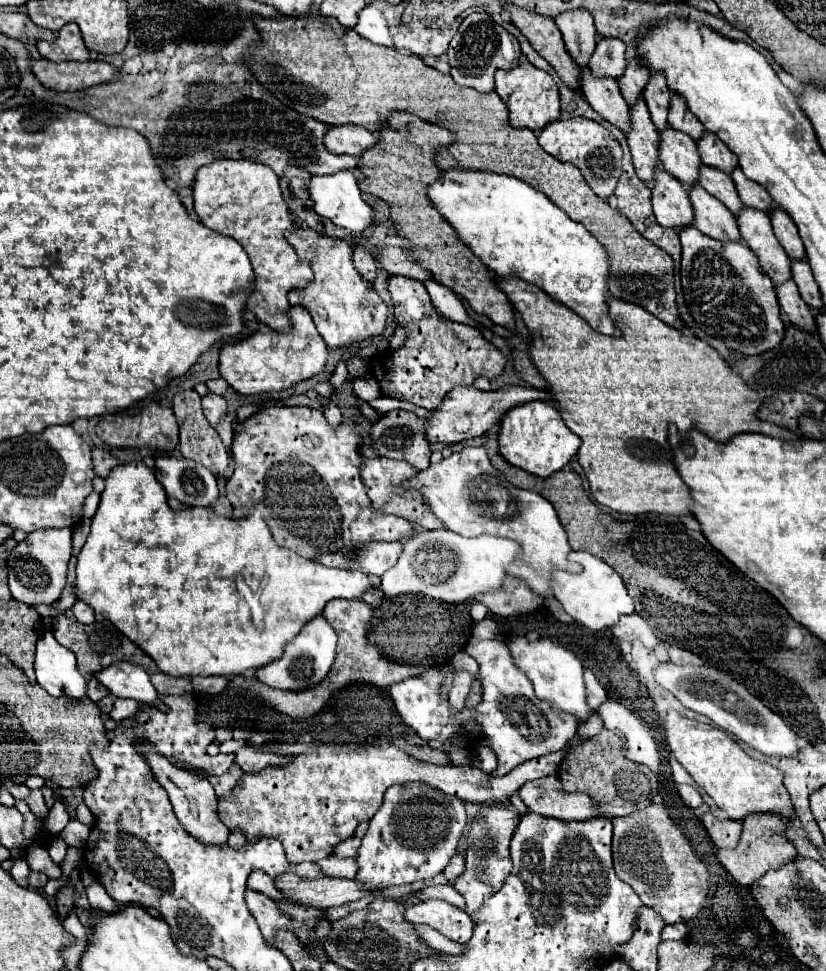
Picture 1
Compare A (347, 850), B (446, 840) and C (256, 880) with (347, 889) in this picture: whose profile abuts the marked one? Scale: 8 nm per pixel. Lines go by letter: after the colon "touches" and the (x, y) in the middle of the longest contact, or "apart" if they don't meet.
A: apart
B: touches (361, 885)
C: touches (280, 891)

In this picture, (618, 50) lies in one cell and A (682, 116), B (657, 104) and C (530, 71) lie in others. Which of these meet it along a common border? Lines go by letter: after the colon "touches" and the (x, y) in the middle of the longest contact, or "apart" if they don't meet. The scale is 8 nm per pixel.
A: apart
B: apart
C: apart

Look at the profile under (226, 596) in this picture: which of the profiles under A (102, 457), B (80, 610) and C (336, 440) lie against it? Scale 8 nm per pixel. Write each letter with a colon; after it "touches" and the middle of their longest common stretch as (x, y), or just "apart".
A: touches (110, 470)
B: touches (89, 607)
C: touches (272, 536)

